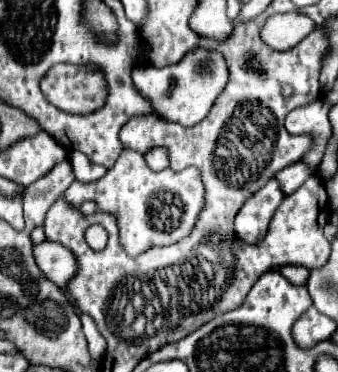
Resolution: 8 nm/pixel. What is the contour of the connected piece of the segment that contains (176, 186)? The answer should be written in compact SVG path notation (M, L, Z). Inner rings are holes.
M124 150L104 178L88 184L76 180L74 186L66 190L64 200L74 202L76 206L84 204L86 200L96 200L102 212L114 214L120 226L120 242L128 256L138 256L152 246L168 246L186 238L194 230L194 224L206 202L198 168L190 166L182 172L166 168L162 172L152 172L146 166L144 156L134 150Z

